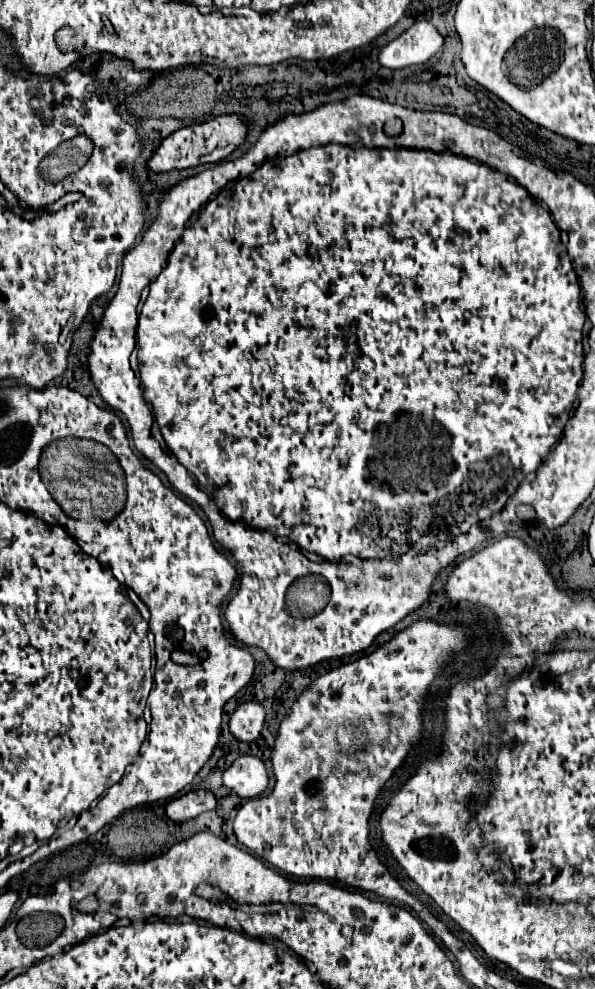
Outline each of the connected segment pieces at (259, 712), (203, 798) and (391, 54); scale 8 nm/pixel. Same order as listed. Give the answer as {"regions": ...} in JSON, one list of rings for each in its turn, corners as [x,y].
{"regions":[[[[251,701],[237,707],[237,711],[229,719],[229,731],[235,739],[251,743],[259,737],[265,721],[265,709],[261,703]]],[[[197,789],[197,791],[189,791],[181,797],[171,799],[165,805],[165,813],[171,821],[181,823],[181,821],[189,821],[195,819],[197,815],[215,809],[215,795],[211,791],[205,789]]],[[[417,21],[379,51],[379,63],[387,69],[423,65],[443,47],[443,37],[429,21]]]]}

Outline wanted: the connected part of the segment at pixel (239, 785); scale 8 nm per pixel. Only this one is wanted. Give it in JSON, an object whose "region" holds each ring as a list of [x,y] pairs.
{"region":[[[237,757],[223,773],[223,785],[243,799],[259,797],[267,789],[267,783],[265,765],[257,757]]]}

